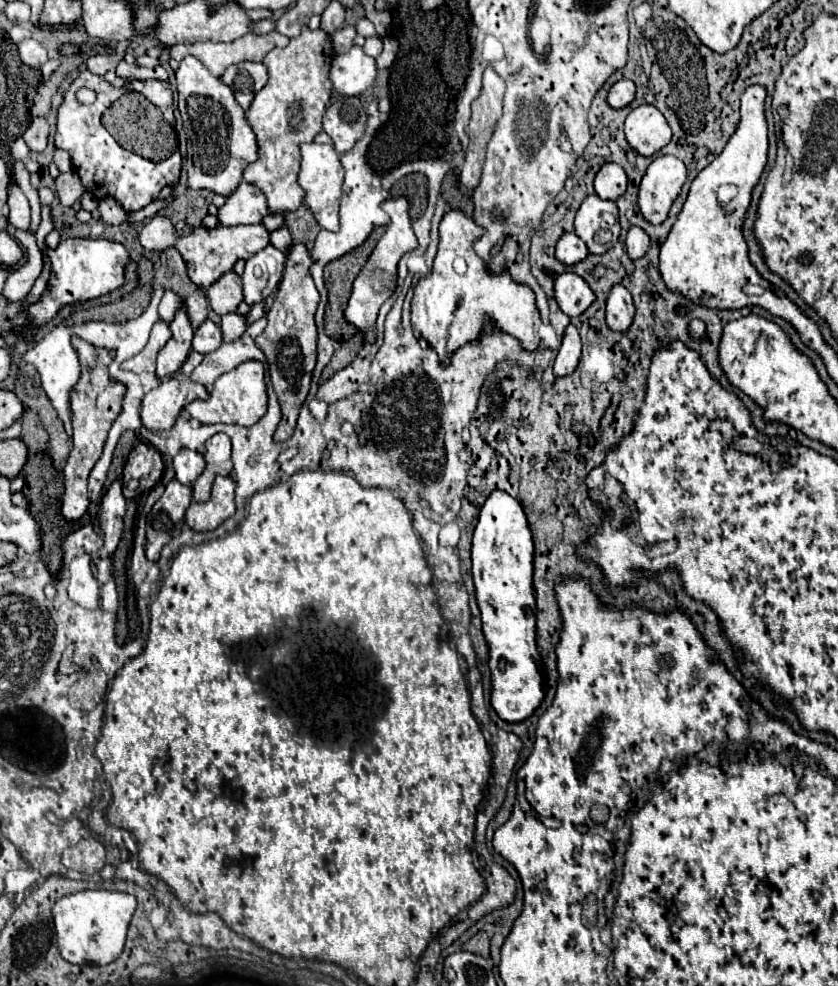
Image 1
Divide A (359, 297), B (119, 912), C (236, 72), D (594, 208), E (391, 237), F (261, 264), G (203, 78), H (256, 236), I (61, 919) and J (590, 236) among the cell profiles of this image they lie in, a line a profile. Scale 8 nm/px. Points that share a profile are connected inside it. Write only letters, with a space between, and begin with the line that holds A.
A E
B I
C
D J
F
G
H

